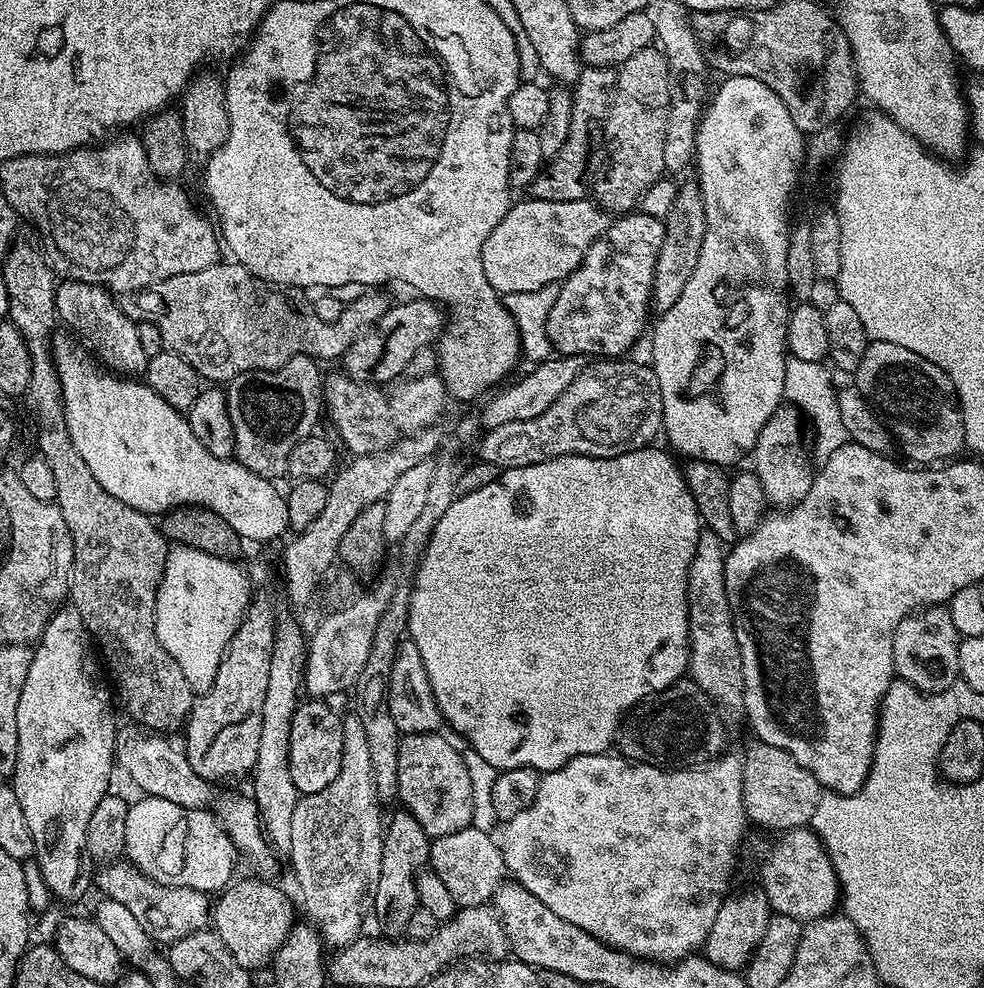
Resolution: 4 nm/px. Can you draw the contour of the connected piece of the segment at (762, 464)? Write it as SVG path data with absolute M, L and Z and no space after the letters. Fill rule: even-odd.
M781 406L769 418L766 426L762 426L758 442L750 453L750 468L756 473L758 482L762 482L765 501L769 505L776 504L772 506L780 510L787 510L806 498L814 479L814 468L808 465L808 456L804 453L804 432L806 436L806 424L800 409Z

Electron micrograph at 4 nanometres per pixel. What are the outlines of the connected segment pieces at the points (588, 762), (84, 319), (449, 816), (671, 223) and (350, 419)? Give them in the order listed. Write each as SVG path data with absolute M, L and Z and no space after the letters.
M586 754L566 762L558 770L543 773L540 777L538 794L522 814L514 814L514 818L503 821L499 825L498 843L504 859L507 875L515 883L520 884L542 906L554 910L558 918L566 918L570 926L578 926L603 944L638 956L642 960L653 962L675 962L695 953L703 945L710 934L710 926L714 926L714 917L718 914L718 906L722 906L724 897L729 895L728 879L732 876L732 867L736 864L736 851L740 848L740 839L744 836L744 803L742 802L742 770L744 757L724 754L715 762L709 762L698 768L681 768L669 770L663 766L629 766L627 763L604 764L601 754Z
M65 279L56 285L56 314L90 349L103 367L125 378L140 378L148 371L150 357L138 339L138 323L116 305L117 297L101 284Z
M439 731L405 735L397 752L397 786L395 795L430 838L454 835L472 823L470 777L461 749L455 748Z
M695 182L681 183L676 190L673 205L664 222L664 237L658 250L658 262L654 266L651 307L657 313L670 310L678 298L682 298L682 289L694 275L694 266L698 266L698 254L702 254L702 238L706 238L706 210L702 202L700 186Z
M343 372L327 375L322 382L322 402L339 436L355 457L388 451L399 440L400 433L390 418L387 393L377 385L358 383Z

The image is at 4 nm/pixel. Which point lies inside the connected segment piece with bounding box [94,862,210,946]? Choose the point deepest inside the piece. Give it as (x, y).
(168, 913)

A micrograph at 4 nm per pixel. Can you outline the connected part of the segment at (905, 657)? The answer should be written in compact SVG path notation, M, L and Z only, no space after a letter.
M929 606L913 612L894 630L894 666L896 676L910 683L922 694L941 692L957 683L960 676L958 650L961 637L954 618L950 618L947 607Z

